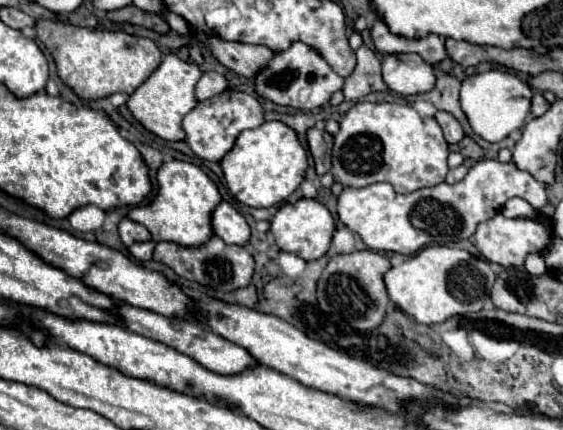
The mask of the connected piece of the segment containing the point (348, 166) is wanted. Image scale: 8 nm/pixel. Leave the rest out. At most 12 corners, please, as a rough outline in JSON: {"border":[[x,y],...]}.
{"border":[[357,103],[333,177],[413,193],[457,183],[439,123],[409,105]]}

